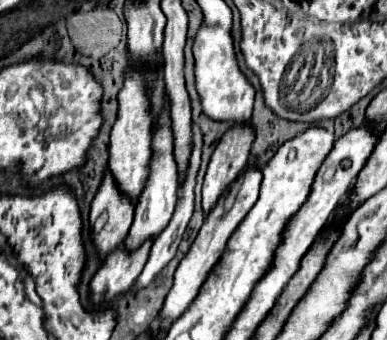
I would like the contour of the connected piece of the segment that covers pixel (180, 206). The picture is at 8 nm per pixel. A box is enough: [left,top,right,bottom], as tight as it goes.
[135,124,203,288]

